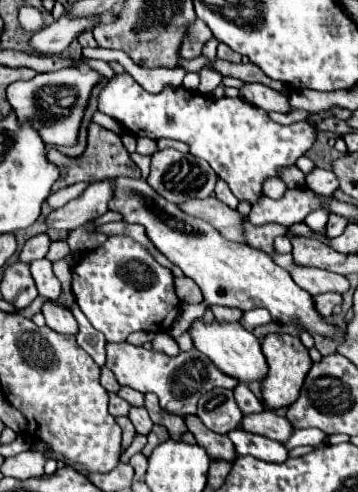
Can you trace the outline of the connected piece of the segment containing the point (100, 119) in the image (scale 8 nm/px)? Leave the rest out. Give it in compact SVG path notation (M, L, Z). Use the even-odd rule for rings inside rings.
M99 111L95 112L93 115L93 122L99 124L100 126L104 127L107 130L113 131L116 134L120 135L121 132L121 125L115 119L105 115Z

